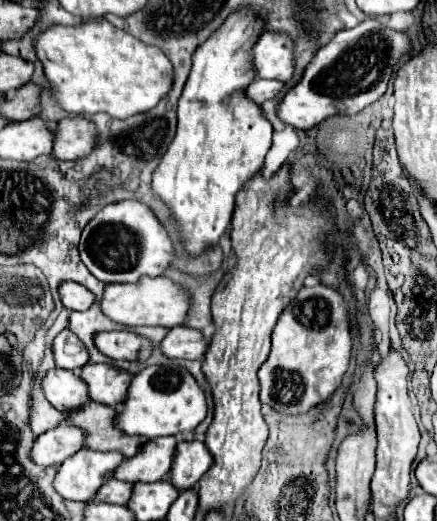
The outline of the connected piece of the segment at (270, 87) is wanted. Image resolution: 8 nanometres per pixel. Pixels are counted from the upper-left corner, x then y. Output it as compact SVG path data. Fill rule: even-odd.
M256 78L254 82L250 82L250 86L246 86L246 96L252 102L262 104L262 102L274 98L282 88L284 88L284 84L278 82L278 80L262 80L262 78Z

